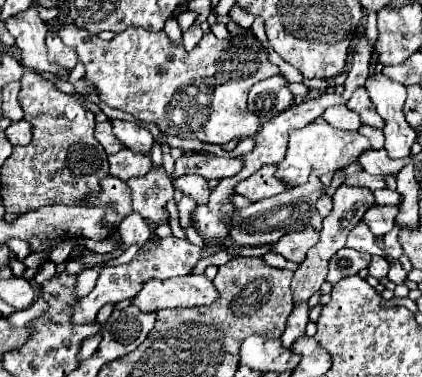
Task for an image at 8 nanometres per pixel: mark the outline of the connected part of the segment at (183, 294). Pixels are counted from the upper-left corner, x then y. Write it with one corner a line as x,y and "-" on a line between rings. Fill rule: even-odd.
185,275
175,279
151,279
143,283
143,291
135,295
133,305
141,311
155,313
169,307
199,307
217,299
213,283
205,275

